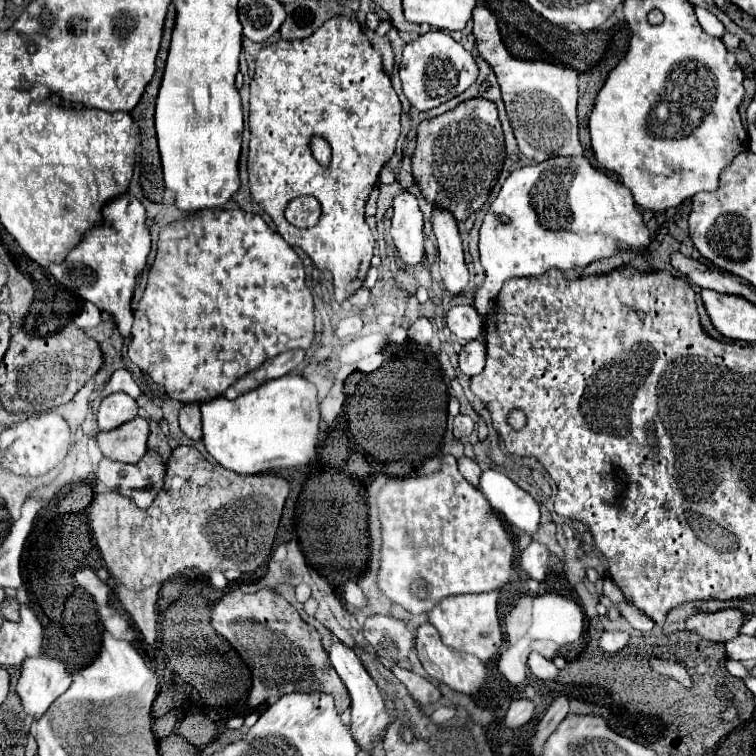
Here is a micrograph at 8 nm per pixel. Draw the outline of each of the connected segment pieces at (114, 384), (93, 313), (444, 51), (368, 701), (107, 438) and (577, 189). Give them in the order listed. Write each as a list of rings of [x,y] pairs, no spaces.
[[[114,371],[114,375],[110,377],[110,381],[106,383],[106,387],[102,389],[100,395],[110,395],[110,393],[116,393],[116,391],[128,393],[134,399],[140,395],[138,385],[134,383],[134,379],[132,379],[132,375],[128,371]]]
[[[84,303],[84,309],[82,313],[74,319],[74,323],[80,327],[80,329],[88,329],[88,327],[96,327],[100,323],[100,309],[92,303]]]
[[[430,31],[404,47],[400,63],[402,89],[410,105],[416,107],[418,111],[434,109],[446,103],[448,99],[464,93],[476,81],[476,77],[478,77],[478,65],[472,53],[468,53],[460,43],[456,43],[444,31]]]
[[[332,635],[332,647],[330,647],[328,655],[330,655],[330,661],[332,661],[334,669],[342,677],[342,681],[348,687],[350,697],[352,697],[352,705],[350,705],[350,711],[352,711],[352,735],[354,735],[356,743],[360,745],[360,749],[370,753],[374,741],[378,739],[378,733],[382,729],[386,729],[388,723],[390,723],[390,717],[388,717],[386,707],[384,707],[384,697],[382,697],[380,689],[376,687],[374,679],[366,673],[362,661],[354,653],[354,649],[350,649],[348,645],[344,645],[336,635]]]
[[[136,417],[126,425],[112,431],[98,433],[98,445],[104,457],[124,463],[136,463],[146,453],[150,425],[146,419]]]
[[[552,157],[542,163],[520,167],[504,181],[480,227],[480,263],[486,269],[486,281],[476,293],[474,307],[480,311],[482,321],[486,321],[488,313],[494,311],[498,291],[510,277],[534,277],[546,273],[550,267],[558,267],[562,271],[584,267],[630,247],[646,249],[648,245],[650,231],[646,229],[642,215],[634,205],[632,193],[624,185],[594,169],[586,157]]]

